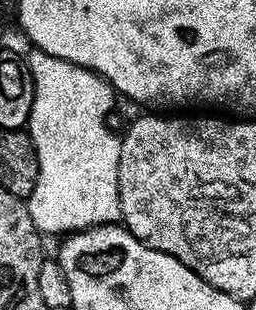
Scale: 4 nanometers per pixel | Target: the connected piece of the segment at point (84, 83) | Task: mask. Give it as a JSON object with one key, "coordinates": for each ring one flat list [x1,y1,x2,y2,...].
{"coordinates":[[41,50,27,51,28,67,36,81,32,115,27,131,38,152,38,184,26,200,28,211,41,235,67,236,77,230,92,226,106,226,121,221,120,193,118,192,118,164,120,163,120,138,106,124,106,116,114,110,114,91,100,75,86,66,62,60]]}

